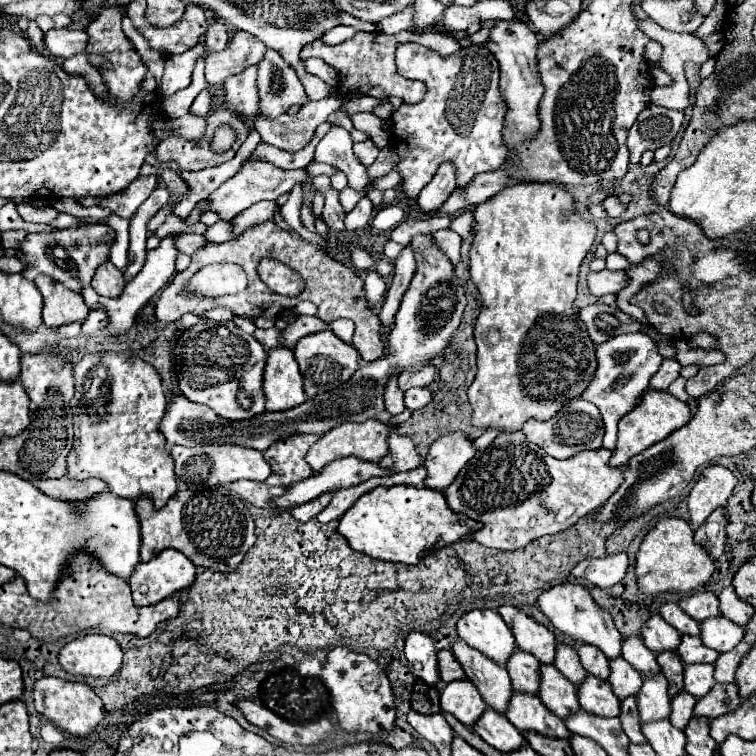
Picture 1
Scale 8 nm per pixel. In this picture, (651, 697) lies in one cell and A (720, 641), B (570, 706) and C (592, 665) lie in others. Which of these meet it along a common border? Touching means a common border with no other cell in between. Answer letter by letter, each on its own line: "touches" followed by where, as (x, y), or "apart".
A: apart
B: apart
C: apart

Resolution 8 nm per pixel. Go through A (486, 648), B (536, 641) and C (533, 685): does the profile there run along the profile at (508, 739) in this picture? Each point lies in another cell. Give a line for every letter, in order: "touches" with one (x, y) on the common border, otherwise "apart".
A: apart
B: apart
C: apart

